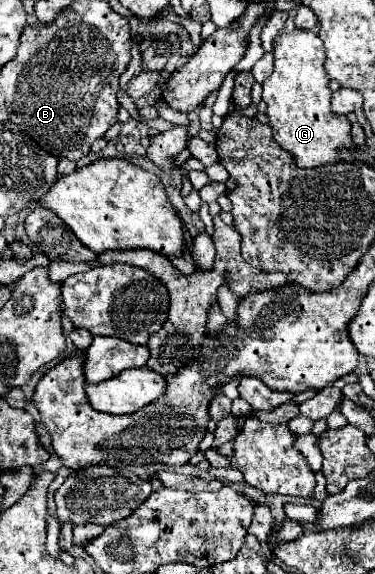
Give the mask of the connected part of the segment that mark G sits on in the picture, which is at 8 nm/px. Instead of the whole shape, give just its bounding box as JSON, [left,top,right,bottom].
[263,31,357,169]

